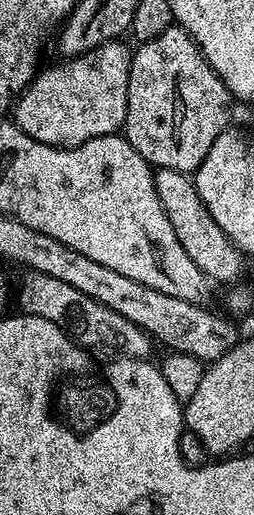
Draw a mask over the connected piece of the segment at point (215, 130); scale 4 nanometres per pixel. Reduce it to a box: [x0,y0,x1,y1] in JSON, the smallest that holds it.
[123,25,230,175]

